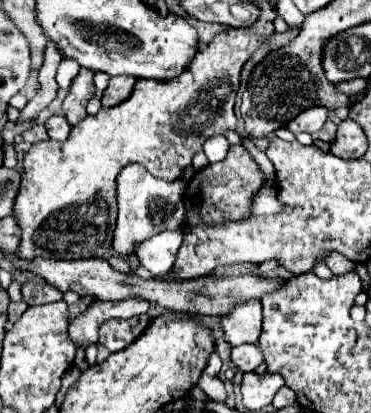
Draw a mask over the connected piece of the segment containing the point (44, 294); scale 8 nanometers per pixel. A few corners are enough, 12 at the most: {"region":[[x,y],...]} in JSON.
{"region":[[25,282],[23,300],[29,306],[63,298],[51,284]]}

